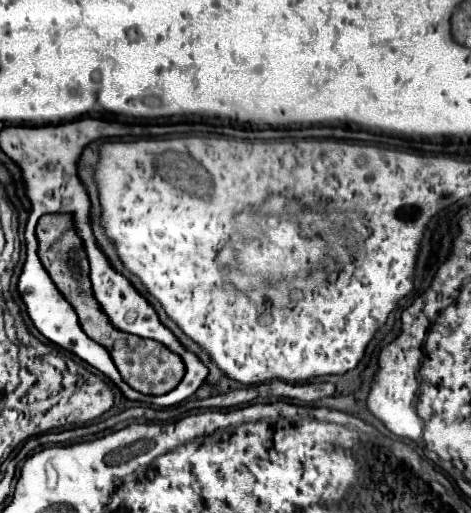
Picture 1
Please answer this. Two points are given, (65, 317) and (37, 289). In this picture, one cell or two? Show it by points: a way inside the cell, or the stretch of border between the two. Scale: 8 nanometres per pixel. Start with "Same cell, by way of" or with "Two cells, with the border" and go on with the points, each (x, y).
Same cell, by way of (49, 302)

